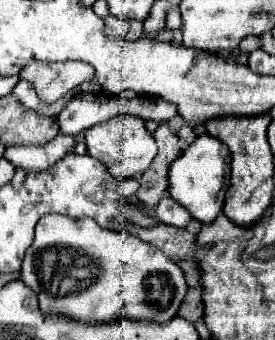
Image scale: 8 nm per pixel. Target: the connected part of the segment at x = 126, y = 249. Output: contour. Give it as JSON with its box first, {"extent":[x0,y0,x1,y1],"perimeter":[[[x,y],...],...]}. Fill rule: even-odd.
{"extent":[22,214,188,324],"perimeter":[[[48,214],[36,224],[36,238],[26,250],[22,262],[22,282],[38,294],[40,306],[46,314],[66,314],[82,322],[110,322],[118,318],[132,318],[164,324],[176,316],[188,290],[182,268],[164,252],[156,250],[150,254],[150,244],[120,230],[100,228],[92,218],[66,218],[58,214]]]}

